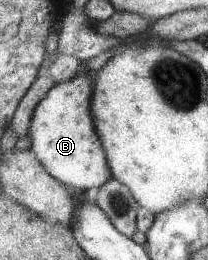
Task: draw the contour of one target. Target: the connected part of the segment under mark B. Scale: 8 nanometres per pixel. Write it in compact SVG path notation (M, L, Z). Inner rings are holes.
M88 71L58 82L45 94L33 112L28 129L30 150L46 170L61 183L85 192L104 186L113 176L102 138L93 117L93 98L96 72Z

